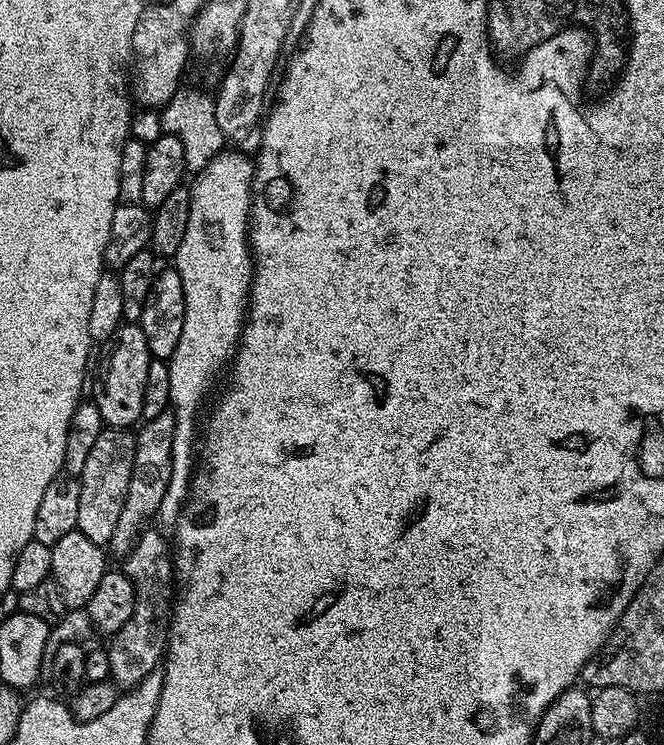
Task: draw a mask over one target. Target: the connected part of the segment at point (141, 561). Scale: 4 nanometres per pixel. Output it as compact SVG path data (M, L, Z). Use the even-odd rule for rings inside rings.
M152 531L143 532L134 550L130 550L130 554L122 560L122 570L134 586L134 614L130 614L130 622L126 622L126 626L122 626L122 630L118 630L111 637L112 644L107 645L112 671L110 680L120 690L137 688L150 673L157 671L161 667L168 646L168 625L174 603L174 556L170 551L169 541L168 544L164 541L165 533Z

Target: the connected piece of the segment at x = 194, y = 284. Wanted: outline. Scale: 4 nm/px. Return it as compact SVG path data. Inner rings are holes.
M223 150L217 153L216 156L209 162L204 169L195 173L193 184L190 184L192 193L192 201L190 202L190 219L186 221L186 238L182 238L182 246L178 246L174 257L174 267L178 278L182 278L182 294L186 302L186 314L182 318L182 335L178 337L178 346L174 346L174 354L168 361L168 373L170 374L170 405L176 414L174 422L174 442L172 443L172 473L170 474L170 482L166 486L166 494L162 494L162 502L160 503L160 511L158 520L165 524L163 527L168 530L175 529L176 522L180 518L180 510L185 500L188 499L190 491L190 479L194 471L194 448L192 452L192 439L197 439L198 436L198 420L196 424L196 407L204 398L204 391L208 388L208 383L212 380L212 375L219 370L220 367L225 367L229 358L233 355L240 341L240 334L244 321L246 319L246 307L248 305L248 290L252 287L252 253L248 243L248 225L250 223L250 213L252 211L252 174L254 164L251 159L248 160L240 152L230 152Z

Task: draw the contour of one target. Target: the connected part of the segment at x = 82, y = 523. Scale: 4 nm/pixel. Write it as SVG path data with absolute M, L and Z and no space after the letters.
M105 426L102 434L94 441L93 448L86 458L86 466L82 466L82 474L78 477L82 495L78 498L78 522L76 531L86 534L90 542L107 546L114 534L114 525L122 515L122 502L126 502L126 490L130 486L130 478L134 470L134 454L136 453L136 437L127 428L109 428Z

